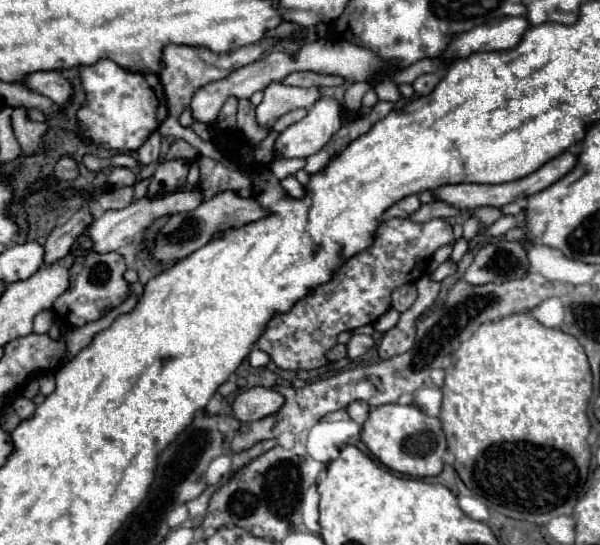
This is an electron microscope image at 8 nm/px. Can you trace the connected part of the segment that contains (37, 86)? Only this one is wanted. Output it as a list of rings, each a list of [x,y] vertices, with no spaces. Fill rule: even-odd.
[[[36,71],[34,75],[26,75],[26,79],[22,79],[22,85],[38,95],[50,97],[58,105],[64,105],[72,93],[70,83],[58,71]]]

